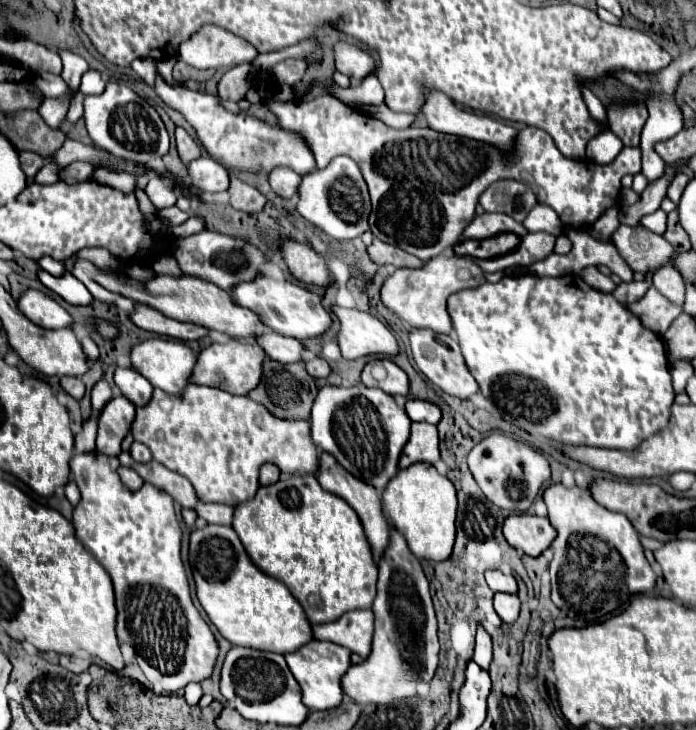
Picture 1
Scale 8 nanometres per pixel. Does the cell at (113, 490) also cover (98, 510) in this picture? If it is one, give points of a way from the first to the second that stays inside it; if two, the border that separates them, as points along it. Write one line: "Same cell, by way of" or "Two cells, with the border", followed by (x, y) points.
Same cell, by way of (104, 500)

